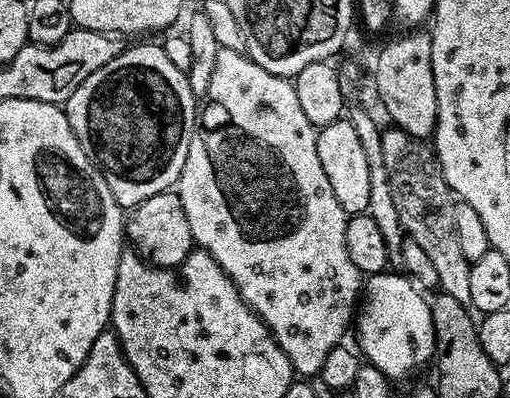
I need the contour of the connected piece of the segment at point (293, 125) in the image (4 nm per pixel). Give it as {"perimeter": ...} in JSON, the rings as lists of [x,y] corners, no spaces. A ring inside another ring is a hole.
{"perimeter":[[[278,76],[272,80],[272,92],[268,92],[266,102],[268,108],[260,108],[258,120],[248,126],[248,134],[252,136],[254,142],[250,144],[240,144],[236,150],[230,144],[222,144],[228,148],[226,152],[208,152],[208,148],[218,148],[218,144],[204,144],[204,140],[198,144],[188,146],[188,158],[184,158],[184,170],[180,174],[176,185],[176,191],[184,214],[188,217],[188,226],[192,230],[192,238],[199,249],[206,251],[214,258],[219,266],[234,280],[234,285],[238,287],[238,293],[244,298],[253,312],[268,326],[268,330],[274,336],[274,341],[278,343],[278,348],[284,350],[284,354],[290,359],[295,373],[302,378],[314,378],[321,373],[324,366],[324,358],[333,348],[339,347],[343,343],[342,335],[346,331],[351,331],[352,321],[356,316],[356,309],[360,304],[360,297],[364,292],[364,273],[348,258],[348,242],[346,241],[346,221],[348,214],[336,202],[336,194],[332,194],[332,182],[328,182],[328,174],[324,174],[324,166],[320,166],[320,157],[316,154],[316,138],[318,129],[312,122],[308,122],[308,117],[304,115],[304,109],[296,98],[296,90],[293,83],[285,76]]]}

